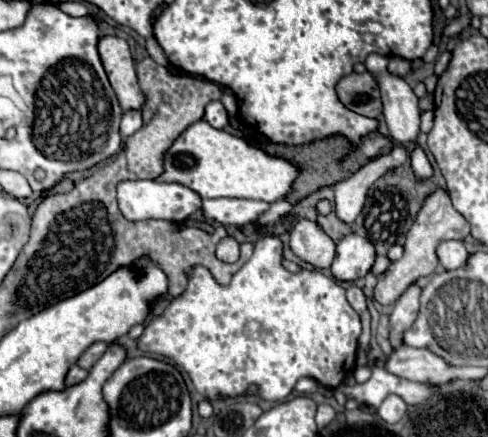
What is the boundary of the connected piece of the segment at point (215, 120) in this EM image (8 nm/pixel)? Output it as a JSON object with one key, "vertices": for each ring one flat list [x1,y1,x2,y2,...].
{"vertices":[[220,100,210,102,210,104,206,106,206,116,204,116,204,120,206,120,210,126,214,126,214,128,226,128,226,126,228,126,228,112,226,112,226,108,222,106]]}

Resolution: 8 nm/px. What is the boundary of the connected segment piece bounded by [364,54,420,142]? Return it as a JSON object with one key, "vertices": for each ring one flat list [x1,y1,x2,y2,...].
{"vertices":[[370,54,364,64,380,88,390,138,396,142,414,142,420,132,418,96,404,78,390,74,388,56]]}

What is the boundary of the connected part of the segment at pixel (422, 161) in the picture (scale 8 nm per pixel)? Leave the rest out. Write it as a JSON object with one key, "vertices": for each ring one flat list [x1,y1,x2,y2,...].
{"vertices":[[416,148,416,150,412,150,410,156,412,156,412,168,414,168,418,180,430,178,430,176,432,176,432,166,430,166,426,154,424,154,420,148]]}

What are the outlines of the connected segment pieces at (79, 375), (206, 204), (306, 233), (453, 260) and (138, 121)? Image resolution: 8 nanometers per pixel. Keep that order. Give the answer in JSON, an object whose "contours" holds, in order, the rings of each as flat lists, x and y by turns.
{"contours":[[[72,366,70,372,68,372,68,376,66,376,66,384,68,384,68,386,74,386,74,384,82,382,86,376,88,376,88,370,84,370,84,368,80,368,80,366]],[[216,198,216,200,204,200,202,202,204,214,224,226,244,226,250,222,256,222,270,204,262,200,238,200,238,198]],[[306,218,298,220,290,230,290,248,300,260,316,268,328,268,336,256,334,240,316,222]],[[448,240,438,246,438,260,444,266,444,270,458,270,466,266,468,252,460,240]],[[140,110,124,112,122,124,120,124,120,136,122,136,122,138,132,136,136,130,140,130,140,126,142,126,142,112,140,112]]]}

